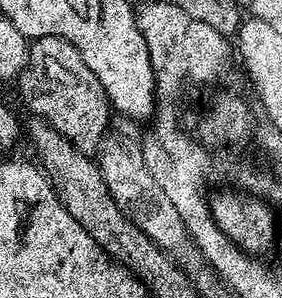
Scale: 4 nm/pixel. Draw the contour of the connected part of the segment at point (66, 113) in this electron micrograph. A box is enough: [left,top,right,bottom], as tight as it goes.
[17,36,113,155]

